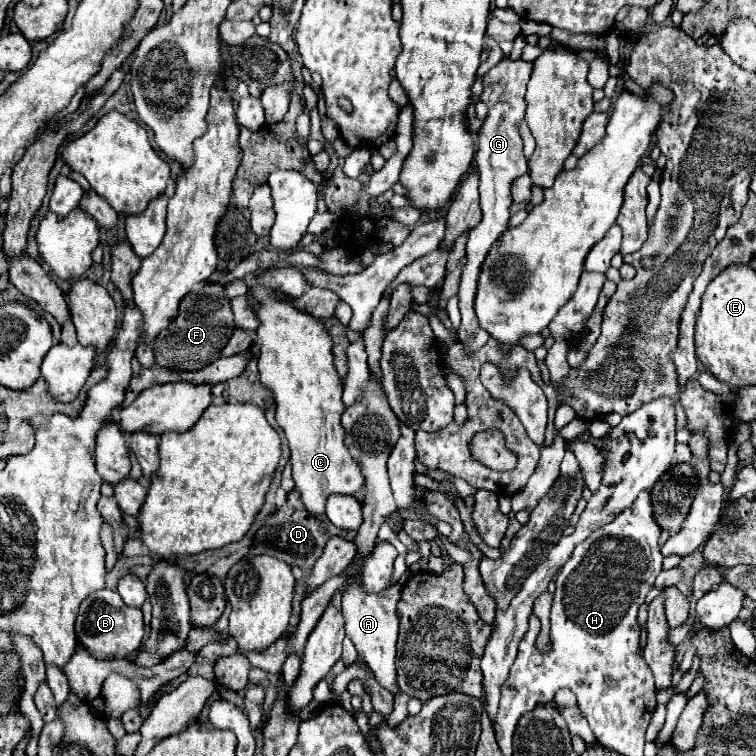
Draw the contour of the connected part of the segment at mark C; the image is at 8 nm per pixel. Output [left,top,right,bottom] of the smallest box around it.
[248,286,364,516]

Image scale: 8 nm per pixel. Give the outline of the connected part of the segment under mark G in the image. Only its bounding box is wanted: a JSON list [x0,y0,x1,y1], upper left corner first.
[456,58,532,354]

